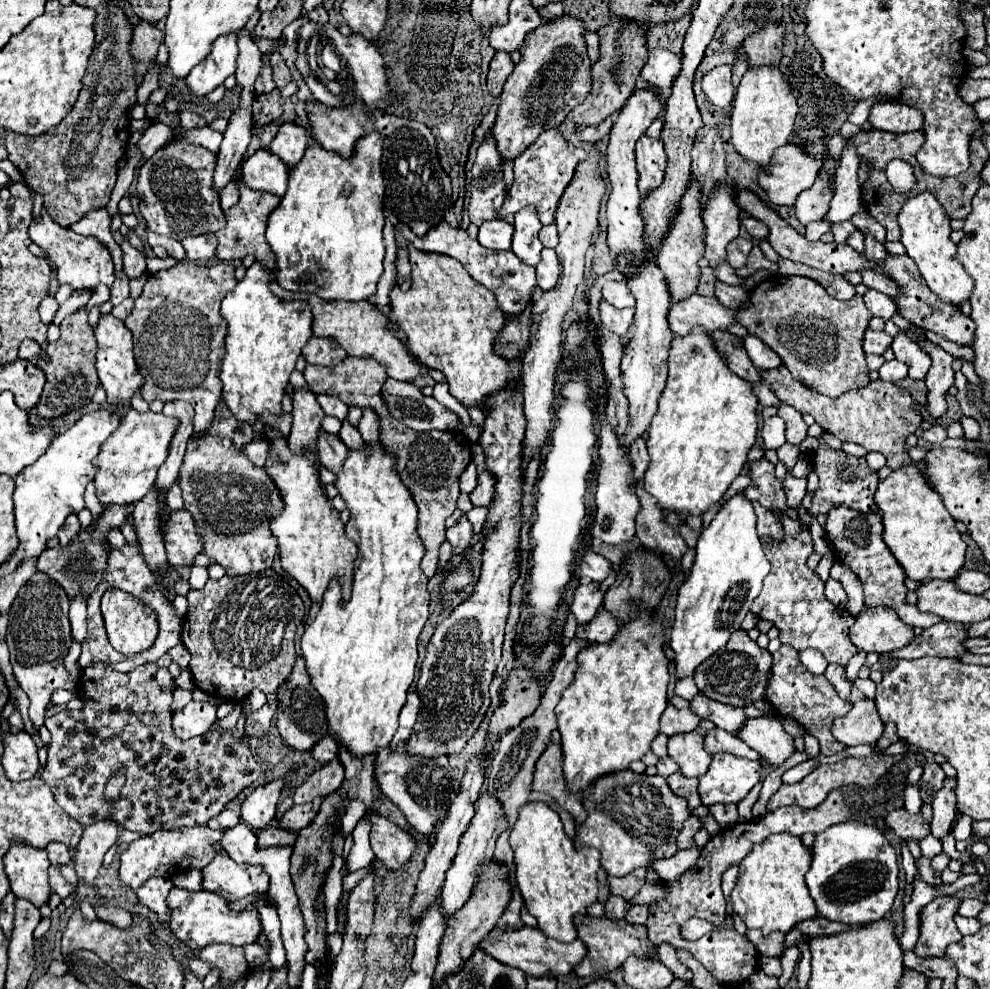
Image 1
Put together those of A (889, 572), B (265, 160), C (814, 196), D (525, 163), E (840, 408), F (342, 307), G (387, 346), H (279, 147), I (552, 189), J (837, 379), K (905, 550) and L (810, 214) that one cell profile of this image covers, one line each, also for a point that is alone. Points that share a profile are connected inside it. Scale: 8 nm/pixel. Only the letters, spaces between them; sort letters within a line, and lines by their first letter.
A
B
C L
D I
E
F G
H
J
K

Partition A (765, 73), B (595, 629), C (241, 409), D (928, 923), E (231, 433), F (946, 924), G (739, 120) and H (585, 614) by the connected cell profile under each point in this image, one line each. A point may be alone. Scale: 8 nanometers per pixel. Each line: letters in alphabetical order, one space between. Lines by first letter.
A G
B
C
D F
E
H

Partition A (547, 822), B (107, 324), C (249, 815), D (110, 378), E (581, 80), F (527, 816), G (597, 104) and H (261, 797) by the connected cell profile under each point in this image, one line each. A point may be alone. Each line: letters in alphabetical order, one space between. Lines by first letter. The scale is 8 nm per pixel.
A F
B D
C H
E
G

